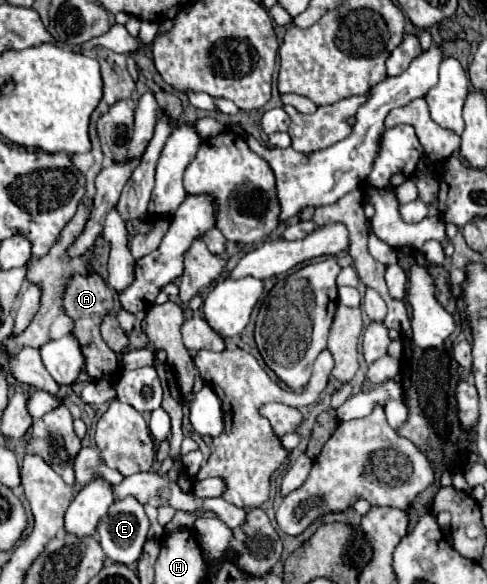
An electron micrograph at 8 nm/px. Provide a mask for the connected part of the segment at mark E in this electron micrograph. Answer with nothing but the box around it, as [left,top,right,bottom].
[100,498,150,566]

